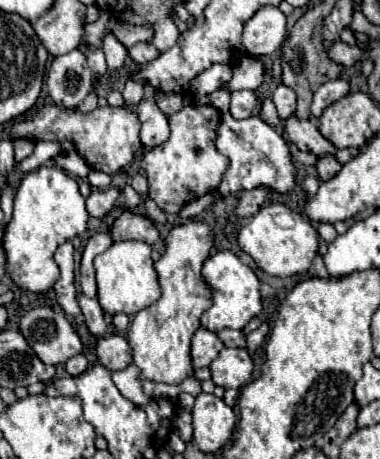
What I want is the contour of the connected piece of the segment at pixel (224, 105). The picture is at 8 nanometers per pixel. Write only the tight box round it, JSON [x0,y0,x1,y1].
[209,85,231,111]

